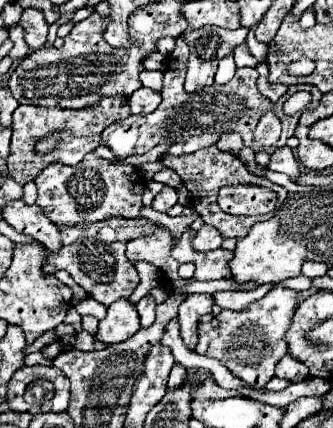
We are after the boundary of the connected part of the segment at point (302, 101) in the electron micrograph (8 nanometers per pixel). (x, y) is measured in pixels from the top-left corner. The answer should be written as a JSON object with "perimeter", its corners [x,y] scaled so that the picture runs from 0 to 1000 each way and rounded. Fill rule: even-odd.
{"perimeter":[[[889,215],[883,224],[871,224],[871,229],[859,234],[859,243],[853,243],[853,262],[859,262],[859,266],[913,262],[913,257],[925,252],[931,234],[937,234],[937,224],[931,224],[925,215]]]}

